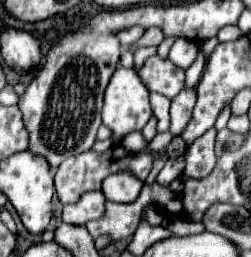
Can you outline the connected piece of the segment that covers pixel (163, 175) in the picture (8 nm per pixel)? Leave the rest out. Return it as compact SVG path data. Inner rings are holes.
M177 157L177 159L169 159L165 163L165 167L159 171L157 175L157 183L167 187L171 181L175 181L179 175L183 175L183 169L185 169L185 159L183 157Z

